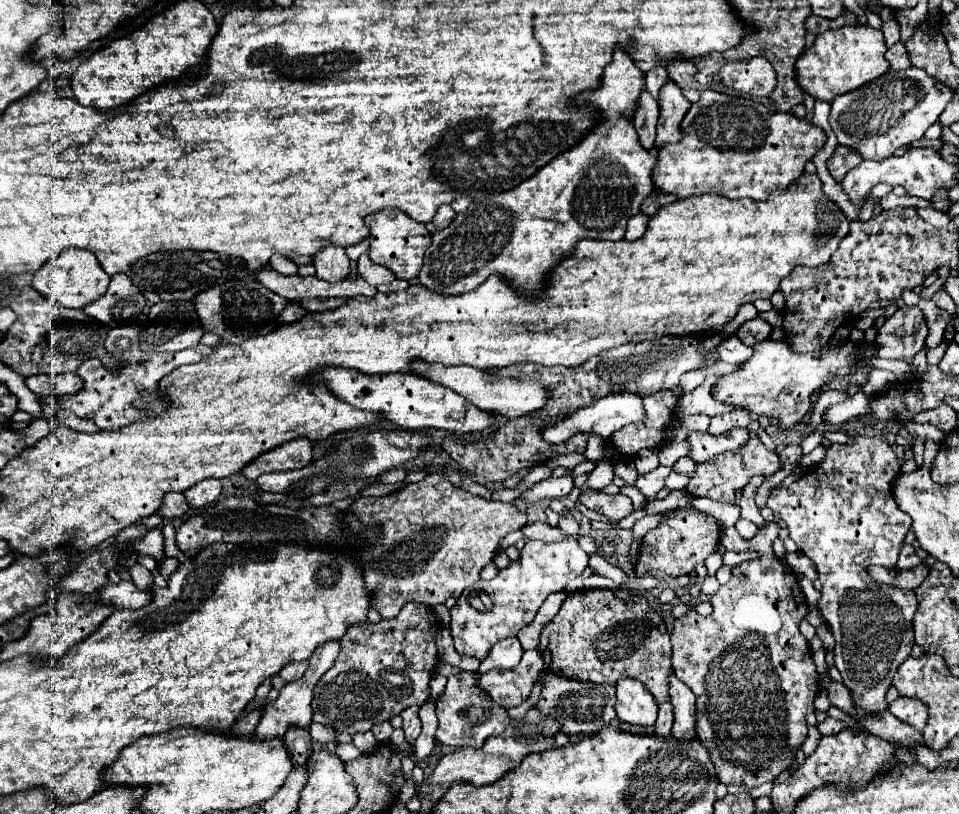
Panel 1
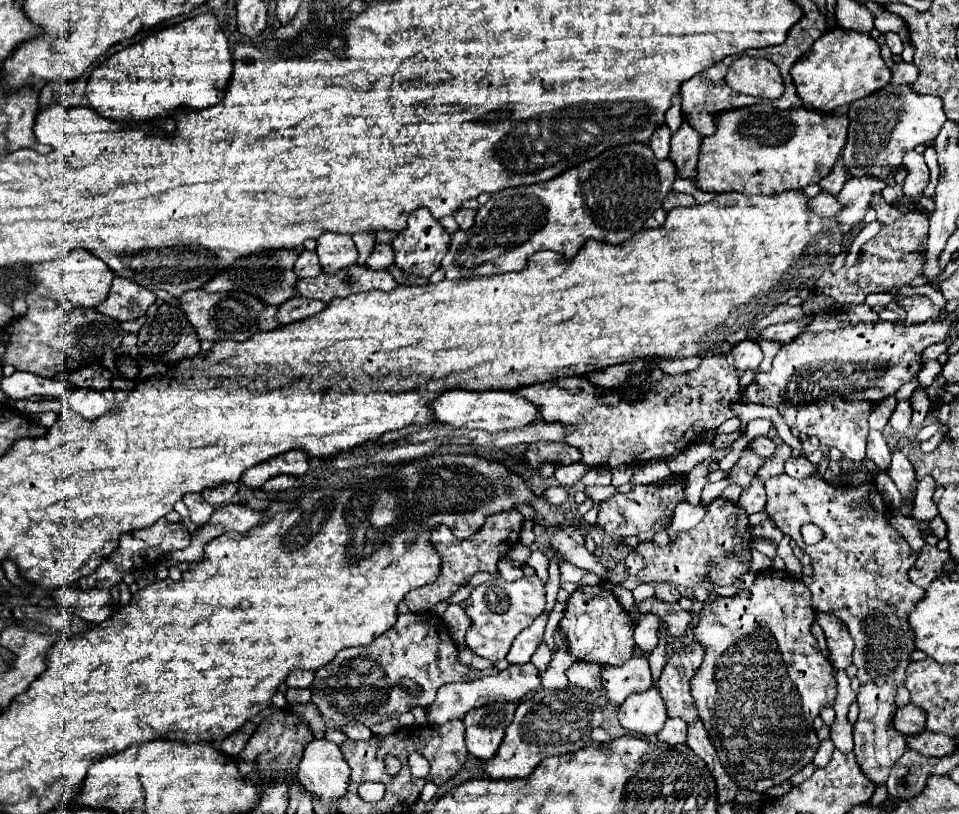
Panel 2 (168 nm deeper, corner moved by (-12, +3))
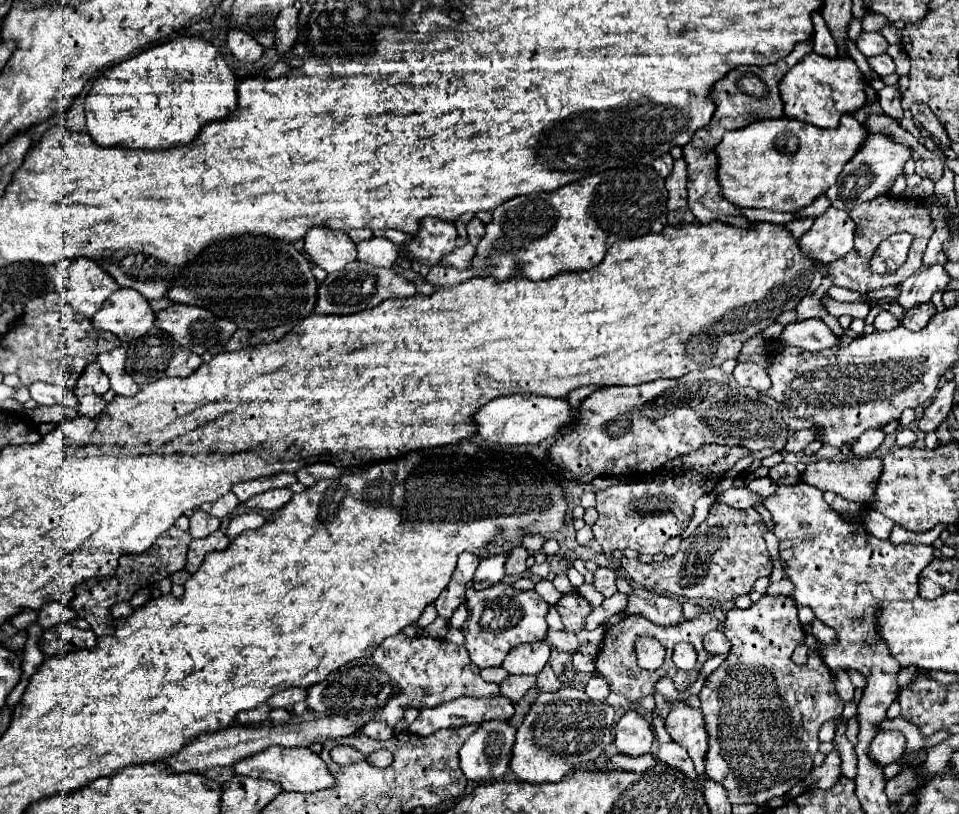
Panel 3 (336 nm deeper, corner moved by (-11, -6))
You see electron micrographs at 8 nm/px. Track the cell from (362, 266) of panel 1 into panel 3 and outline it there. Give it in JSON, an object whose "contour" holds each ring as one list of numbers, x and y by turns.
{"contour":[[372,237,362,241,358,247,358,259,376,267,392,267,398,259,398,245,390,243,384,237]]}

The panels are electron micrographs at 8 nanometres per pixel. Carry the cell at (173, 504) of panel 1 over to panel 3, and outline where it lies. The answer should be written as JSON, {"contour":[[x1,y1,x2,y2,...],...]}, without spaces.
{"contour":[[196,509,190,517,190,533,192,537,208,537,210,533,214,533,220,527,220,519,204,513,202,509]]}

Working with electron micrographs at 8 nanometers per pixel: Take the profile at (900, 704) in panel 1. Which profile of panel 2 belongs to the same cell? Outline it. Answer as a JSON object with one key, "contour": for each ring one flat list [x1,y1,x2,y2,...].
{"contour":[[907,704,903,708,897,708,895,716,893,716,893,728,907,736,915,736,921,734,925,730,925,712,921,712,917,706]]}

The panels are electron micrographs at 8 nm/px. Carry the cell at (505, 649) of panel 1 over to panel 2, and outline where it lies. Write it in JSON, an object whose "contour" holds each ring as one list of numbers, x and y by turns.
{"contour":[[547,614,537,616,529,628,519,632,519,636,513,640,513,646,511,646,509,654,507,654,509,664,527,664,531,660,533,652,543,642,543,632,545,632,545,624,547,624,545,616]]}

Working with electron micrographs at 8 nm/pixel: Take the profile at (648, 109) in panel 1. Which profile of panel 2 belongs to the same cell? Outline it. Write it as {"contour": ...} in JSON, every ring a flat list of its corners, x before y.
{"contour":[[667,126,657,128,657,132,653,134,649,146,659,160,665,160,669,156,669,140,671,140,671,130]]}

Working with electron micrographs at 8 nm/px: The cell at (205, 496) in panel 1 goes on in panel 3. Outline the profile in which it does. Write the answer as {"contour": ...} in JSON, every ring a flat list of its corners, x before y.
{"contour":[[230,491,230,493,226,493,224,497,220,497,218,501,214,501,212,505,202,505,200,509,202,511,206,511,206,513,210,513,210,515,214,515,214,517,218,517,218,519,224,519,224,517,228,517,228,515,232,515,234,511,236,511,236,507,238,507,238,497]]}

